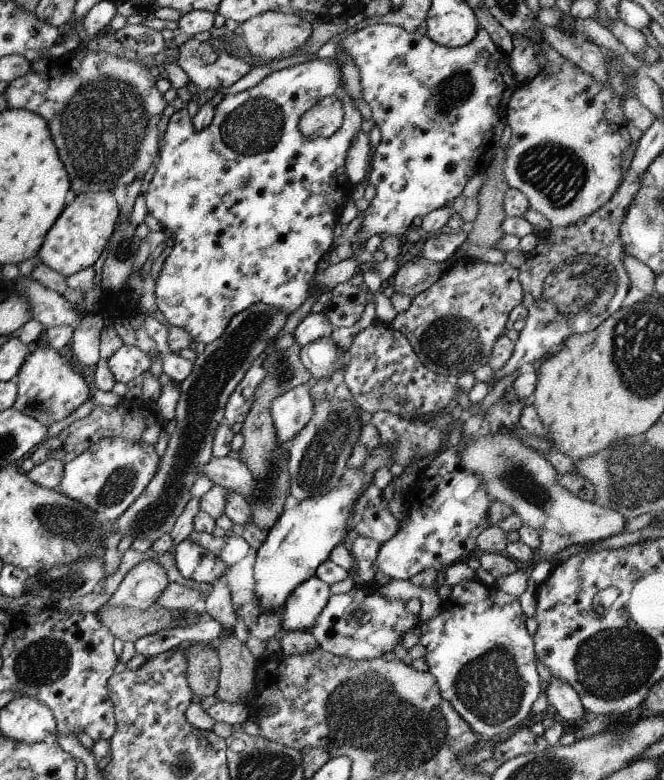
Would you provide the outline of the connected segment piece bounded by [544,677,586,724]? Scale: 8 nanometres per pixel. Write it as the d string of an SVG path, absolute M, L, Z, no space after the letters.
M553 677L544 693L548 705L553 706L555 712L559 714L559 718L563 718L565 722L576 724L586 718L576 692L565 680Z

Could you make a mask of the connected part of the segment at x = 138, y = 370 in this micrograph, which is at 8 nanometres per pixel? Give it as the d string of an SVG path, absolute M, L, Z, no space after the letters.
M122 345L109 357L106 365L115 382L127 385L139 380L144 371L151 366L151 358L152 356L136 346Z

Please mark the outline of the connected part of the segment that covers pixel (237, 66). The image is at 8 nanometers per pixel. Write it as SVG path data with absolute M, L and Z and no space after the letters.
M191 38L177 48L175 64L199 91L227 88L253 68L245 59L212 47L209 41Z

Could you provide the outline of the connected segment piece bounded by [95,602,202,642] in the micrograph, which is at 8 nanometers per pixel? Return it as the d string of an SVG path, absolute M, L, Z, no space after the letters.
M157 602L139 611L133 607L109 607L104 604L95 612L99 622L105 625L114 638L135 642L141 636L175 627L198 623L202 614L189 609L166 609Z

